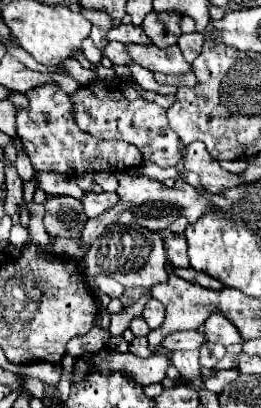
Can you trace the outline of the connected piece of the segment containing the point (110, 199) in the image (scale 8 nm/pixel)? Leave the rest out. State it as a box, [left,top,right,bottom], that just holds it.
[81,192,117,218]

